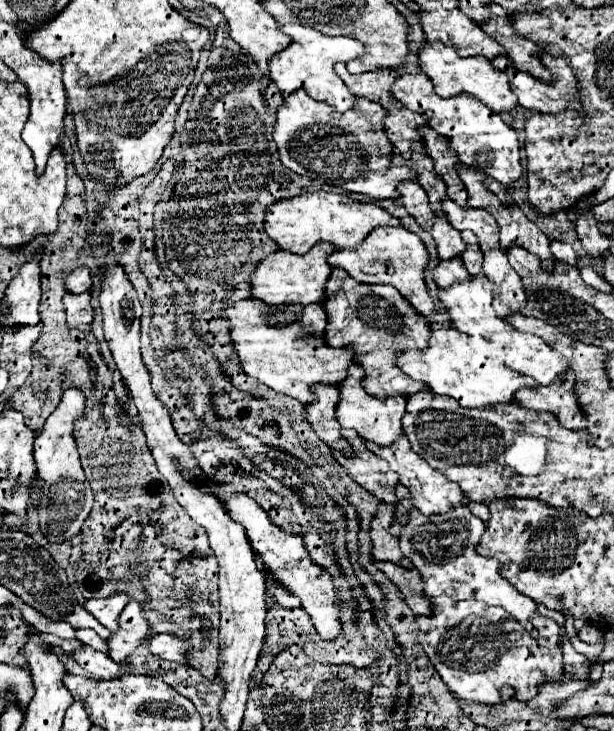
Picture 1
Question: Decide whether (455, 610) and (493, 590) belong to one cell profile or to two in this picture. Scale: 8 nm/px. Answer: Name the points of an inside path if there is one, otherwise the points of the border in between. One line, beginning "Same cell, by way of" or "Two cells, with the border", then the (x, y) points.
Two cells, with the border (424, 594), (430, 595), (432, 598), (449, 596), (458, 600), (474, 599), (482, 601), (487, 605), (502, 607), (529, 632)

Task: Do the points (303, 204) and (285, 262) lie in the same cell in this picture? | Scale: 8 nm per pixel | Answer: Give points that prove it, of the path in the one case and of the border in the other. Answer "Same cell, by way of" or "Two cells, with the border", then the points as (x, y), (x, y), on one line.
Two cells, with the border (279, 250), (302, 255), (307, 253), (315, 243), (320, 243), (321, 241), (331, 243), (336, 248)

